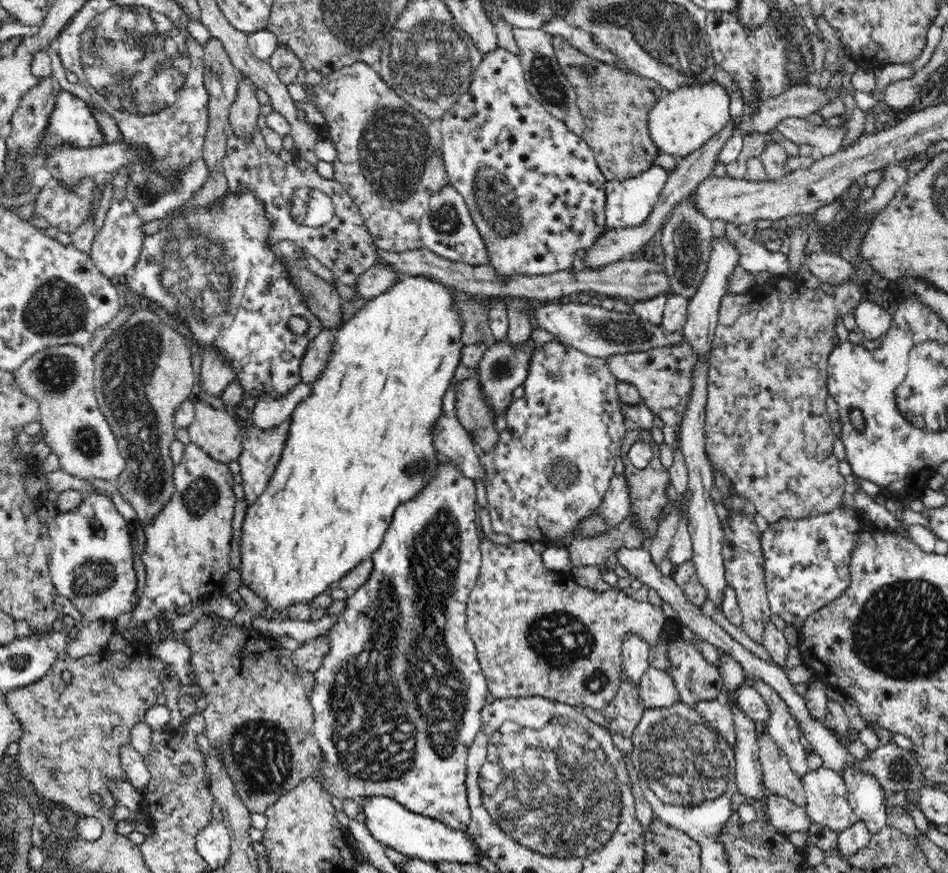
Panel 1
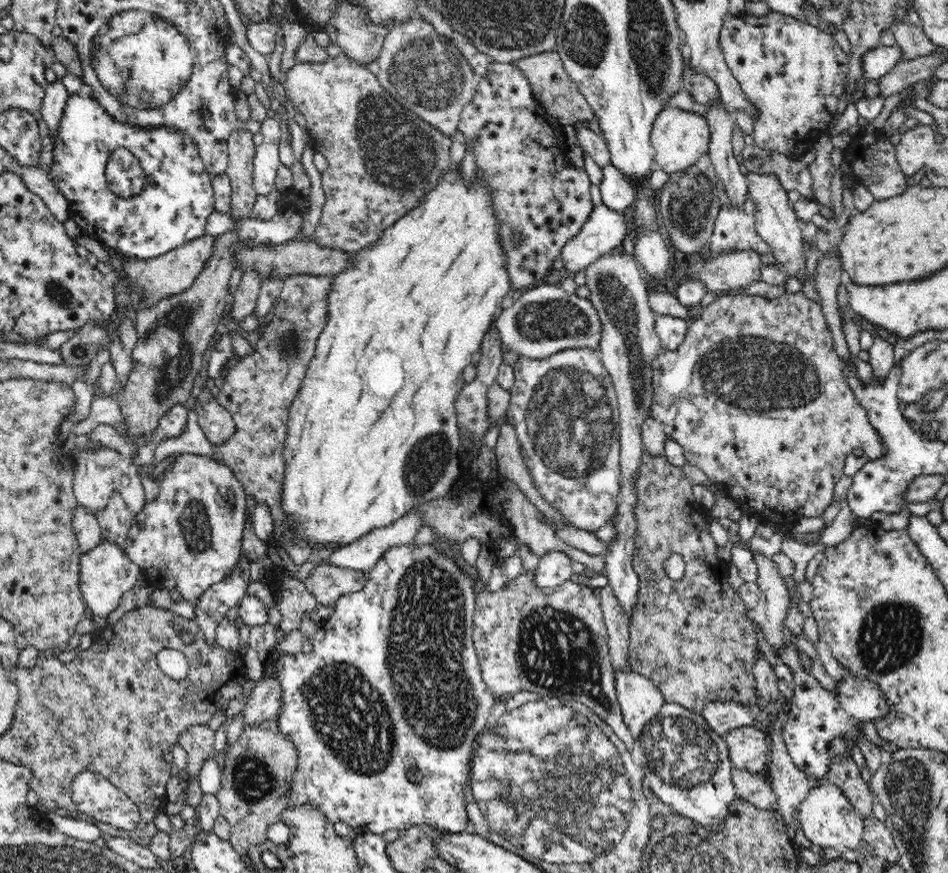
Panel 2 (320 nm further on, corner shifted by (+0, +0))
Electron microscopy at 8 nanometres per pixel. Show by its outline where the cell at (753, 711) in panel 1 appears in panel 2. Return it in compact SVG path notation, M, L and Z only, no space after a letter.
M712 701L702 708L702 715L710 728L720 737L726 738L731 730L753 726L755 712L750 712L746 705L734 701Z

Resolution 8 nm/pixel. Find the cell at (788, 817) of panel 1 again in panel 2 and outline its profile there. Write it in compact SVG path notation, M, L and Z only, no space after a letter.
M733 767L731 775L738 797L750 802L756 808L777 810L776 795L768 779L736 767Z

